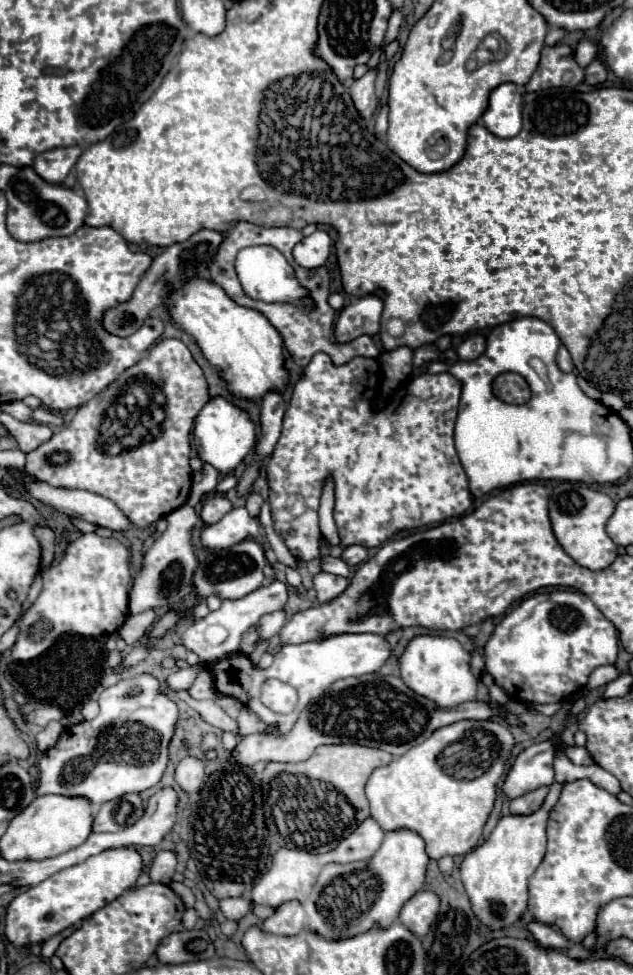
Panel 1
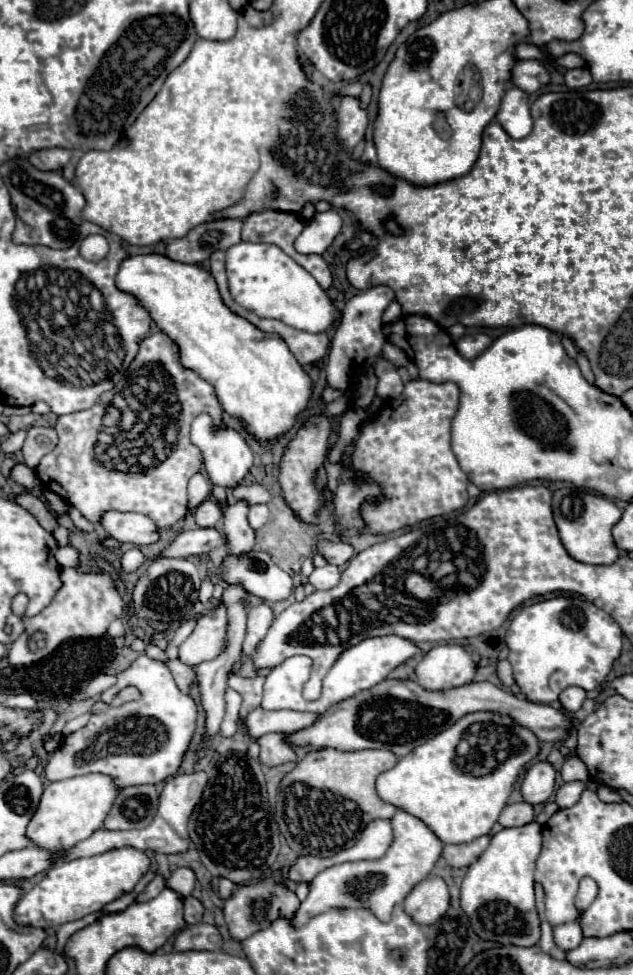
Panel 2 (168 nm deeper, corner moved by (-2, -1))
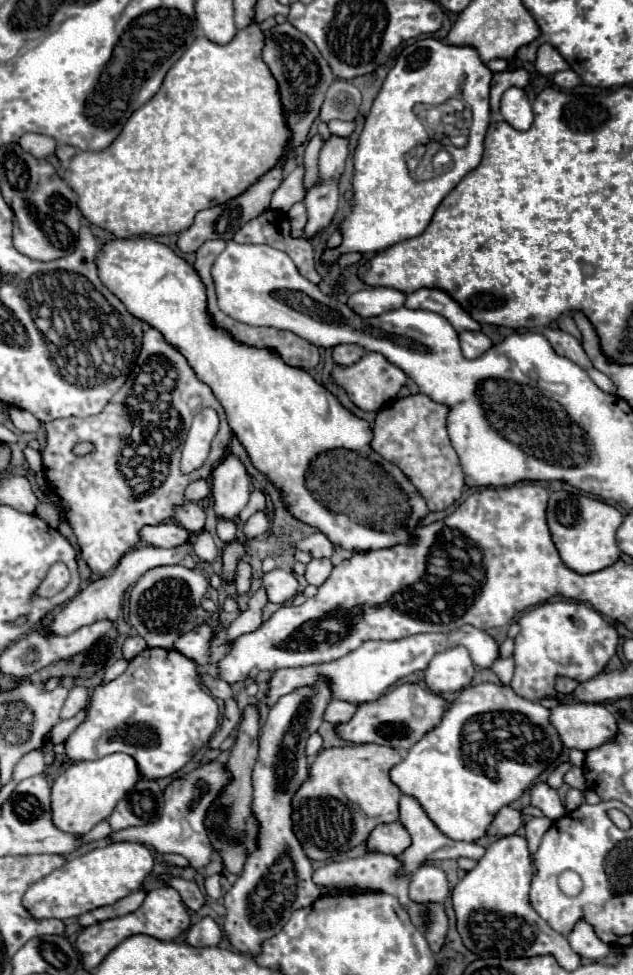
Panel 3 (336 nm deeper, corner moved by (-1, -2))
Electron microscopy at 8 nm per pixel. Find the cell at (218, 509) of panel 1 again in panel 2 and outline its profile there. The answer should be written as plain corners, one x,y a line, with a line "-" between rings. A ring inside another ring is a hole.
205,500
201,506
193,510
193,518
199,528
213,528
221,520
221,516
223,510
215,500

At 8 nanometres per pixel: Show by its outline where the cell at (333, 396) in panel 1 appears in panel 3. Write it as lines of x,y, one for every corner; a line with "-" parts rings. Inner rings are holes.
416,393
416,395
396,399
392,407
384,407
384,409
378,411
376,421
374,421
374,437
372,437
372,443
370,443
370,447
378,455
382,455
386,461
400,467
400,471
414,483
418,493
426,499
428,511
432,511
432,513
448,509
452,503
456,503
462,497
462,489
464,489
464,473
462,473
458,455
456,455
454,447
450,445
450,437
448,437
448,431
446,431
448,413
450,413
448,405
436,403
424,393

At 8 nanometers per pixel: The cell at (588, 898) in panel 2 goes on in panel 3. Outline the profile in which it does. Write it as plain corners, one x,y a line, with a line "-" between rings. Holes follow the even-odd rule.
578,919
578,923
574,925
574,931
570,931
570,935
566,935
570,947
584,959
600,959
610,955
610,945
602,943
596,935
594,929
590,927
590,923
586,923
584,919

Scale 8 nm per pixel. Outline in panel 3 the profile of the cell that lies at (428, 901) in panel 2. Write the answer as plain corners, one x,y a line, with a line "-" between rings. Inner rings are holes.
420,865
410,877
410,899
414,903
444,903
448,895
446,875
436,865

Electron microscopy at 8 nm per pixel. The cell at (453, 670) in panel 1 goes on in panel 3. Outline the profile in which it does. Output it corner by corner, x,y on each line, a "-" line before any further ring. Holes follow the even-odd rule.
466,647
446,649
430,661
426,669
426,687
434,693
462,691
474,679
474,663

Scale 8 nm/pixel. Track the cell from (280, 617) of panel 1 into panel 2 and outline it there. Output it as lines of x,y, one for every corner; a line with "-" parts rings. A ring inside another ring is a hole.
265,602
251,606
247,610
247,642
243,644
243,654
251,656
251,650
255,650
255,646
259,644
259,638
263,638
263,634
267,634
273,618
275,618
275,614

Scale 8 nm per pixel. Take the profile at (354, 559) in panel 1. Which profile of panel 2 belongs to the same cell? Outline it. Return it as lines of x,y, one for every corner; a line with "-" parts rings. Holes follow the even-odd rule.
321,538
317,542
317,552
329,562
329,564
335,564
335,566
343,566
349,562
349,558
355,554
353,548
347,544
347,542
333,542
333,540
325,540

